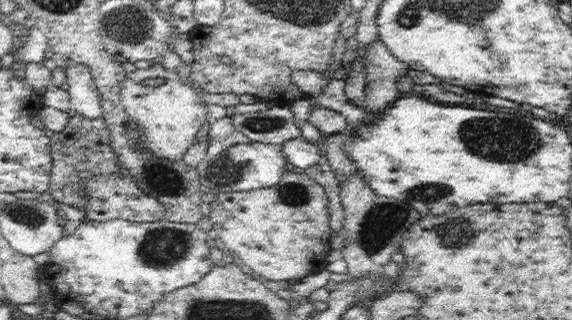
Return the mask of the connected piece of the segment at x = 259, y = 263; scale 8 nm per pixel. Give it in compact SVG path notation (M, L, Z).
M299 170L286 171L282 176L278 185L269 188L215 194L216 198L208 215L217 232L217 238L224 243L224 251L236 254L245 269L273 284L279 280L298 282L305 276L318 274L326 269L326 257L331 252L330 239L335 234L330 228L328 194L324 186Z

